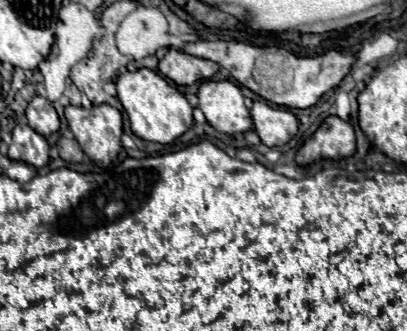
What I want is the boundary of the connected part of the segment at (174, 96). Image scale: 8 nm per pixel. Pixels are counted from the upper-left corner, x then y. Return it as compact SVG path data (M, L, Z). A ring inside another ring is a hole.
M140 67L136 71L124 71L116 77L116 91L118 99L130 119L130 127L136 137L144 141L158 141L158 143L172 143L176 137L180 137L192 123L192 105L186 101L186 97L180 93L176 85L162 79L152 69Z

